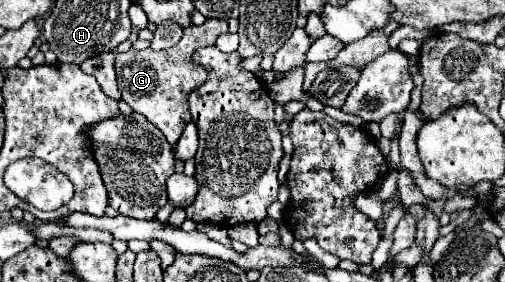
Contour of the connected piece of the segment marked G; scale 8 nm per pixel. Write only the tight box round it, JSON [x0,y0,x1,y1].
[115,19,227,147]

